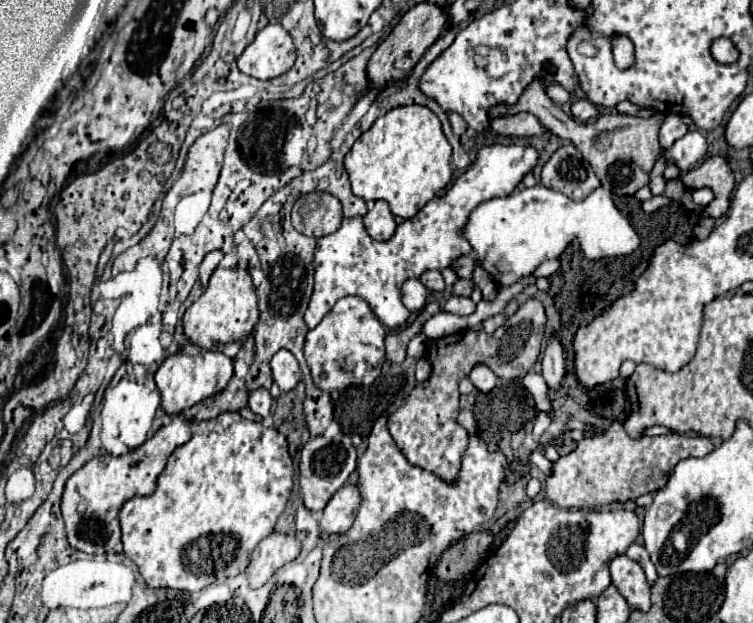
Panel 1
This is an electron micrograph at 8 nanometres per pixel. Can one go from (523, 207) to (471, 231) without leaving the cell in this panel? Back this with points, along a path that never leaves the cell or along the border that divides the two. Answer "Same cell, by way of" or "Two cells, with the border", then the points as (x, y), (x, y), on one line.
Same cell, by way of (511, 205)

